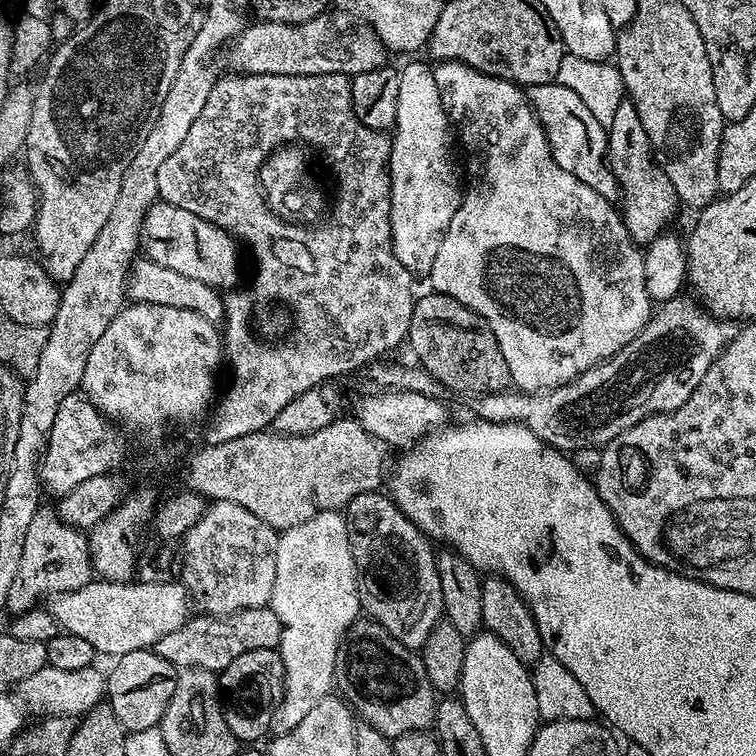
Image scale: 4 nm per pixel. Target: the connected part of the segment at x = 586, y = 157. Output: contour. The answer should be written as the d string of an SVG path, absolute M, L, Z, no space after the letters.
M558 82L529 88L526 95L538 122L544 127L554 162L558 162L566 174L574 174L578 182L586 182L594 194L602 194L602 198L613 202L619 201L620 187L612 167L608 165L608 130L602 126L602 122L598 122L598 118L594 118L594 113L583 104L582 98Z

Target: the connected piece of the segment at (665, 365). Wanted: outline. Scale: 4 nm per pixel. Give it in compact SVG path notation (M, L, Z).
M684 294L675 300L663 301L653 311L646 327L609 360L586 369L570 382L543 392L529 394L519 390L505 390L481 396L475 401L475 415L491 424L524 424L541 442L565 454L573 454L583 448L601 449L632 426L638 426L647 416L662 416L683 406L690 394L698 390L702 378L706 378L706 370L710 370L727 344L735 338L737 331L733 321L713 316L703 304L691 295Z

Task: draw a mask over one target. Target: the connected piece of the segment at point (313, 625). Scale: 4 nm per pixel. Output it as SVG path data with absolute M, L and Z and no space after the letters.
M339 511L320 512L302 526L283 529L276 547L274 590L270 607L280 623L279 653L284 667L284 692L272 711L273 737L286 734L333 691L336 678L336 655L348 628L361 615L356 567L348 541L348 521Z

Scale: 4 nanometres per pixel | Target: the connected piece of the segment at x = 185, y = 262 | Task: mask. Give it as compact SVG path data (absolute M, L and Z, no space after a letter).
M163 202L152 204L144 219L140 243L147 259L158 262L158 266L170 266L170 270L178 270L178 274L183 274L185 278L206 282L206 286L217 290L232 290L241 283L241 249L236 237L198 218L198 214L182 210L182 206Z

